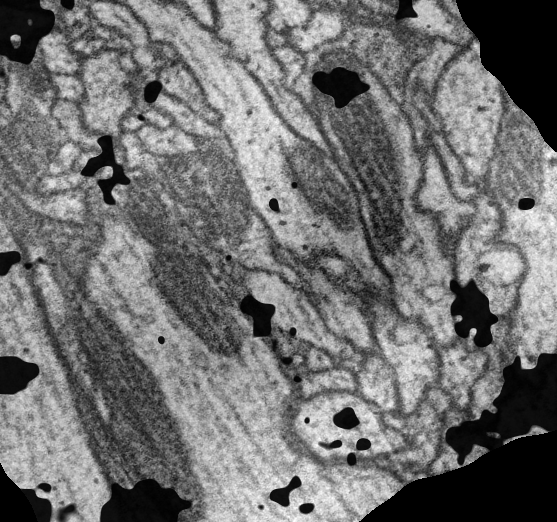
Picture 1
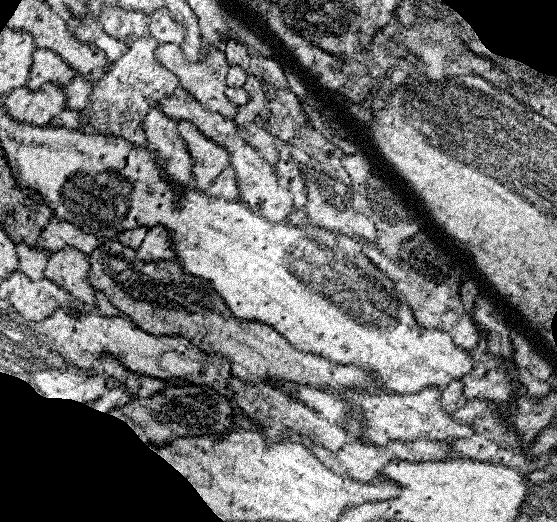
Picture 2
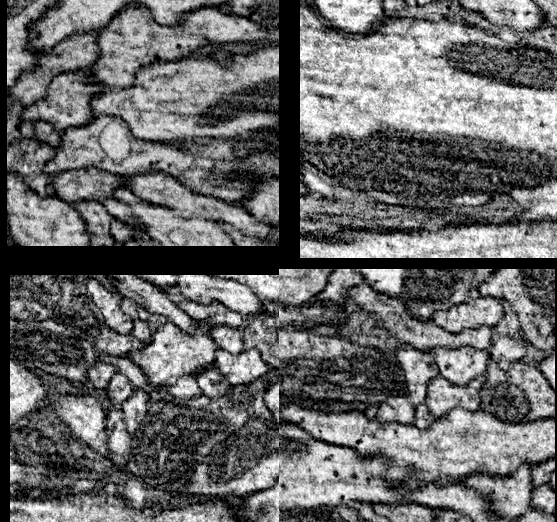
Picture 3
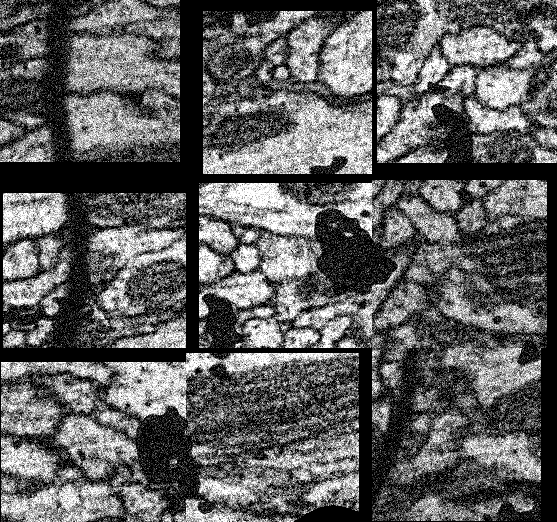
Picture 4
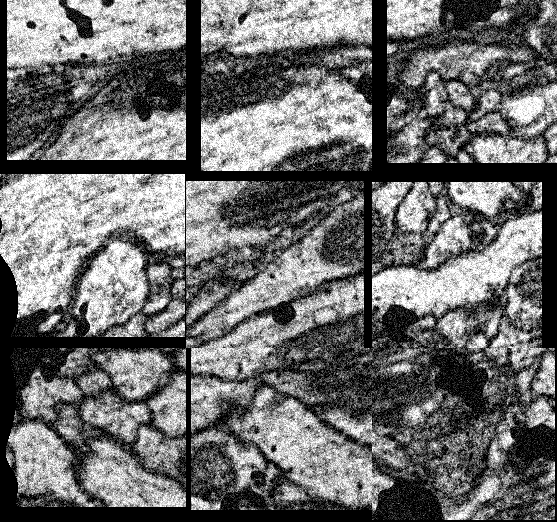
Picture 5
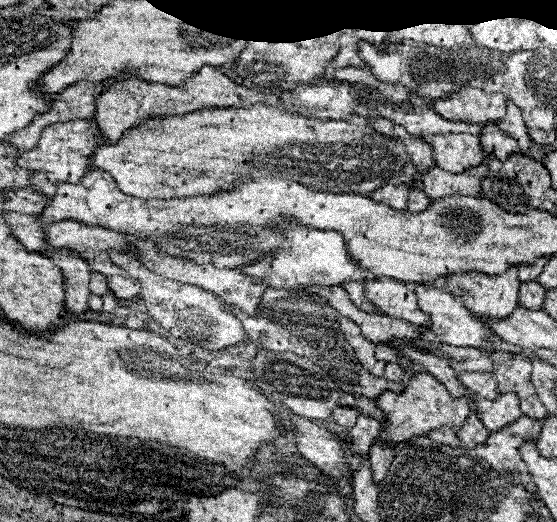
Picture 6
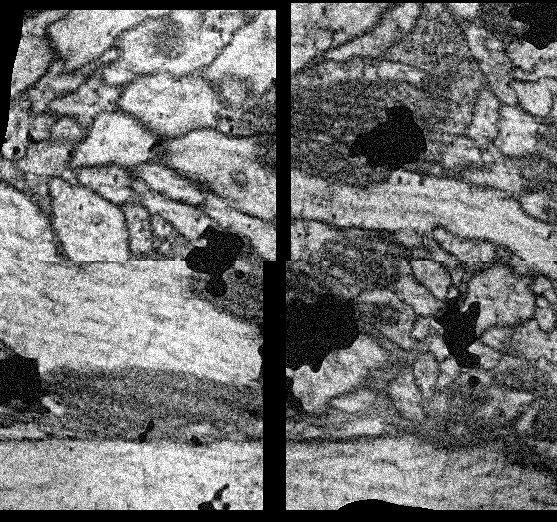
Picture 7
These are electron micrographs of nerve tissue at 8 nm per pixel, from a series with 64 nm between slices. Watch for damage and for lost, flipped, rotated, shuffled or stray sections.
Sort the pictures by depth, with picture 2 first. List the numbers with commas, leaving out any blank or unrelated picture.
2, 4, 6, 3, 1, 7, 5

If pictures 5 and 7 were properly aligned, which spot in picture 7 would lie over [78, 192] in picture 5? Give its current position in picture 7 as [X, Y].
[60, 309]

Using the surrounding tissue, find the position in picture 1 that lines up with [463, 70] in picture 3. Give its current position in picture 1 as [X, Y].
[219, 357]

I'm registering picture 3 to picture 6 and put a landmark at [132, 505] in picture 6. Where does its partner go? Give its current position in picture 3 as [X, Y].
[452, 200]

